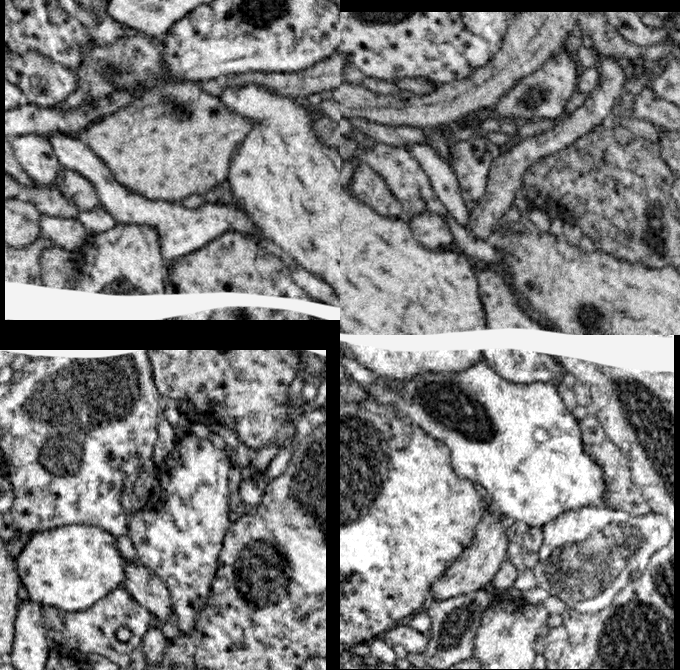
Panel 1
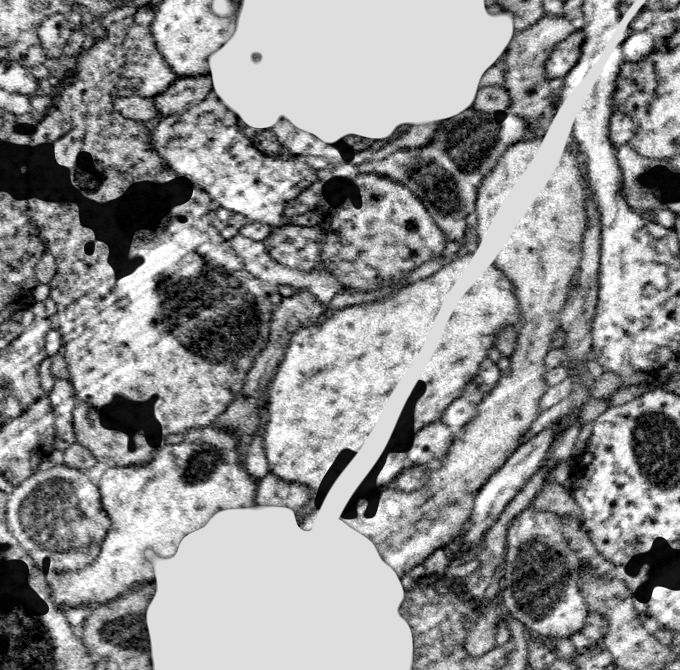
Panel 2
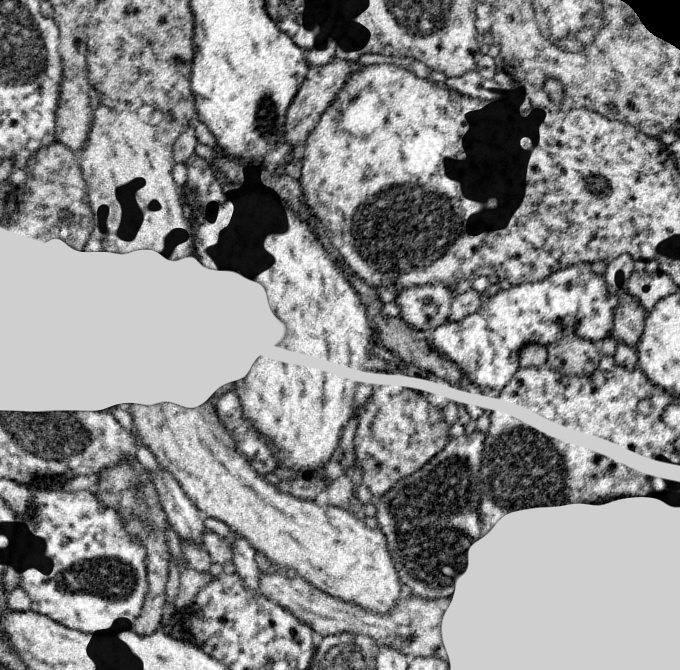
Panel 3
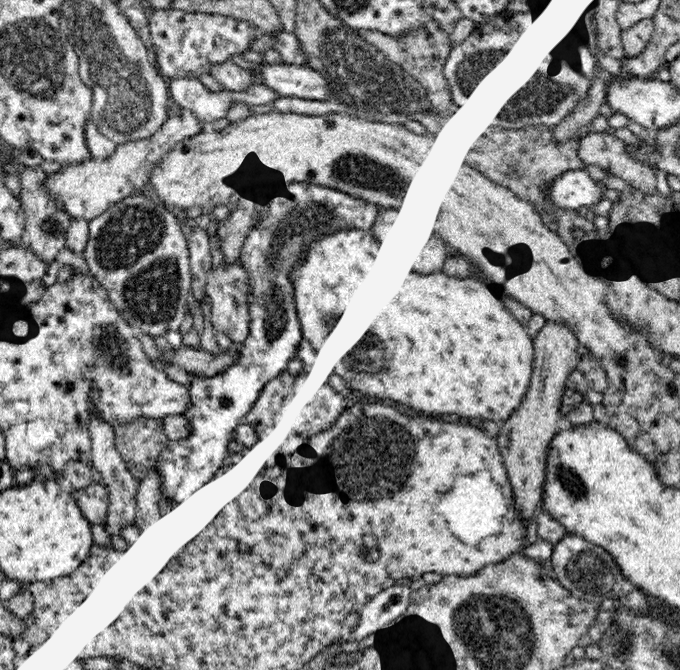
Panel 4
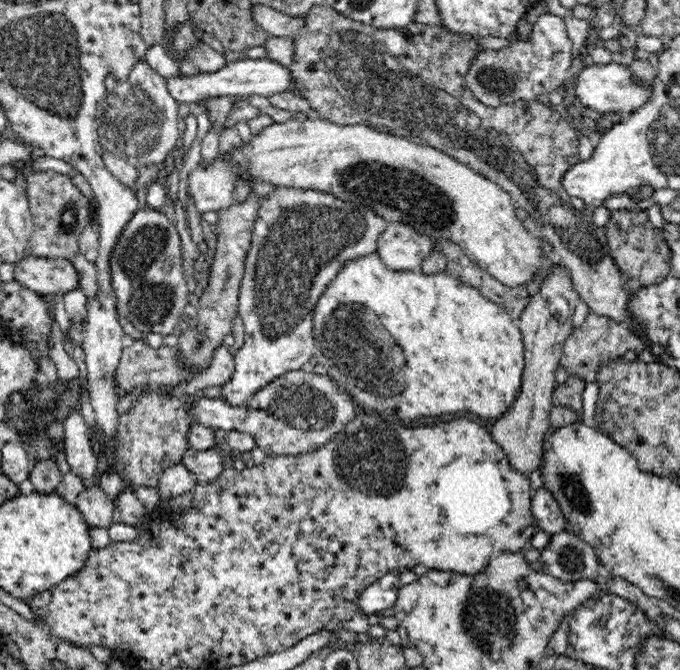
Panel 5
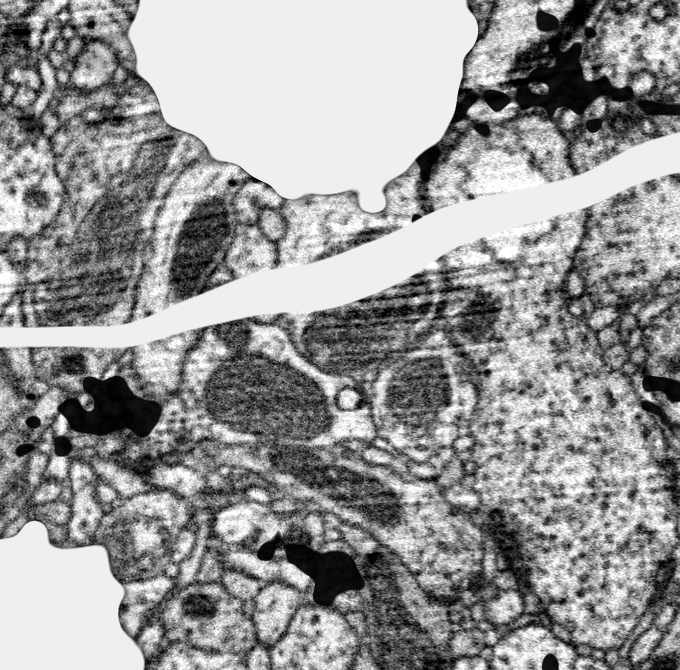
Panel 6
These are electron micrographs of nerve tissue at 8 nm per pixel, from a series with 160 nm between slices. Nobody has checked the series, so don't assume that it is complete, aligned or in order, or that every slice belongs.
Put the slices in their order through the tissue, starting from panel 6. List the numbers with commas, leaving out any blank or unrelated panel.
6, 5, 4, 3, 2, 1

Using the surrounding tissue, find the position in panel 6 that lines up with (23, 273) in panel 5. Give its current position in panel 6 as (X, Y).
(269, 658)

